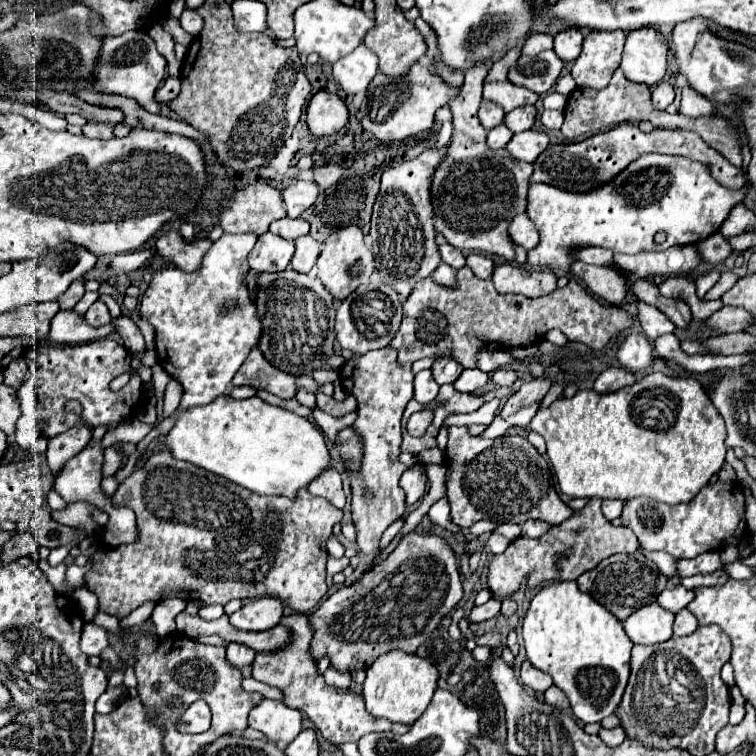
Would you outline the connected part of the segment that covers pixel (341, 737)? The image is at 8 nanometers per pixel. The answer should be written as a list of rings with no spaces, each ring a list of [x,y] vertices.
[[[295,612],[295,614],[283,616],[279,624],[291,632],[291,640],[281,650],[257,654],[251,664],[253,678],[279,688],[285,696],[285,704],[305,712],[309,720],[319,728],[323,738],[329,740],[331,744],[357,742],[363,734],[377,730],[377,718],[365,710],[361,692],[353,692],[351,688],[333,690],[333,686],[325,686],[323,674],[319,674],[317,670],[317,660],[311,656],[309,644],[313,638],[313,626],[309,624],[309,614]]]

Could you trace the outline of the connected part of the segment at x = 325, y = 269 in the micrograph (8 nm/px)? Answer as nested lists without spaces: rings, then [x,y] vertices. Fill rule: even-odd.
[[[345,226],[335,230],[327,242],[323,244],[323,250],[319,254],[317,260],[317,278],[325,284],[325,288],[333,294],[335,300],[343,300],[347,298],[357,286],[361,284],[369,284],[369,276],[373,274],[373,254],[371,254],[371,246],[367,246],[365,236],[361,232],[359,226]]]

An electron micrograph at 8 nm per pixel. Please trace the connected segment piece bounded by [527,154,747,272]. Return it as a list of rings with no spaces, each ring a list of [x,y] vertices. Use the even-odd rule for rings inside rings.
[[[645,154],[633,164],[629,164],[613,182],[587,192],[587,194],[573,194],[549,184],[531,184],[529,188],[529,202],[527,202],[527,216],[533,220],[535,228],[541,234],[541,242],[537,248],[529,250],[529,264],[531,266],[545,266],[555,268],[561,272],[569,272],[569,266],[575,262],[571,252],[581,246],[601,246],[613,252],[623,254],[637,254],[645,250],[667,250],[679,244],[695,244],[719,230],[723,220],[729,212],[745,200],[747,186],[741,190],[729,190],[713,180],[709,168],[701,162],[689,160],[685,156],[663,156],[663,154]],[[657,232],[665,232],[667,240],[663,244],[655,244],[653,236]]]

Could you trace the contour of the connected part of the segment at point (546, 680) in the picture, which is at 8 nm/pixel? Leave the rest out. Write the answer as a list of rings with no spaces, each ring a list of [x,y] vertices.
[[[525,660],[523,666],[521,666],[521,680],[523,680],[525,686],[529,686],[535,692],[545,692],[547,688],[553,686],[551,676],[541,672],[541,670],[537,670],[537,668],[533,668],[529,660]]]

